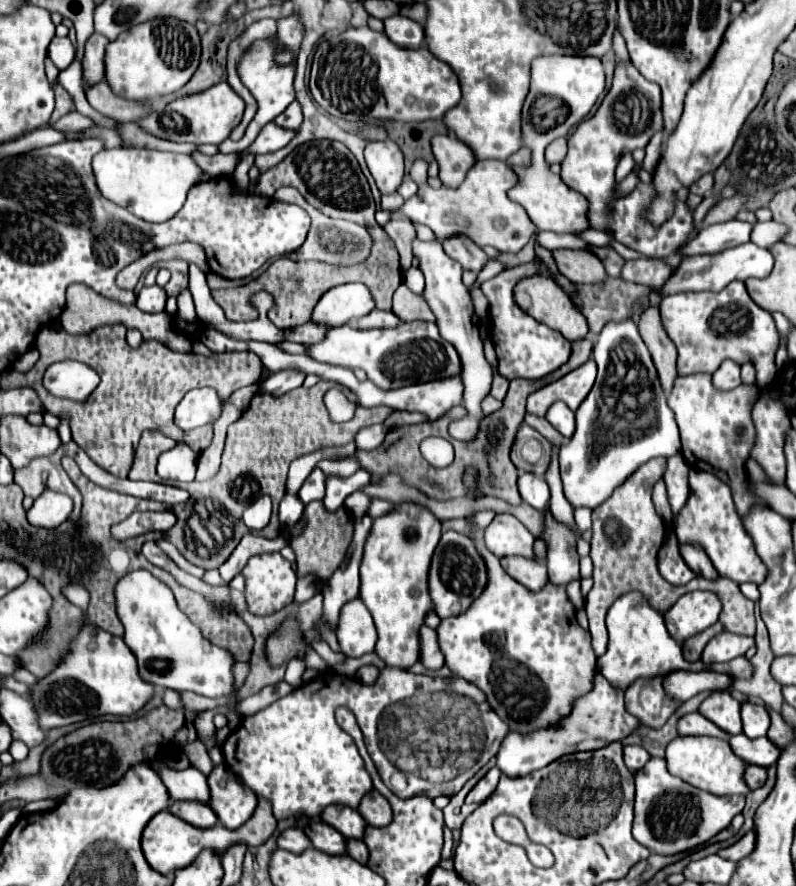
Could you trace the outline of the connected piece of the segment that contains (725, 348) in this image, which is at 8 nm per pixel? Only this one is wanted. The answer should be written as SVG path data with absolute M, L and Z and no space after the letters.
M733 281L719 293L701 291L667 295L659 309L663 327L679 351L679 375L715 373L725 359L731 359L739 365L753 361L757 369L757 385L761 385L761 389L775 383L775 351L779 345L777 327L773 325L771 313L757 307L757 303L749 297L743 281Z

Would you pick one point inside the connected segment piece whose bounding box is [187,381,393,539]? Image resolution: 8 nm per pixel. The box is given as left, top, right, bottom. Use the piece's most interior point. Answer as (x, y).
(308, 427)

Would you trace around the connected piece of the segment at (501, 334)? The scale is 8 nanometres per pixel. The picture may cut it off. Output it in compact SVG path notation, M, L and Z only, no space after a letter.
M533 259L529 263L505 269L493 279L481 283L481 291L489 301L489 321L491 321L489 327L491 327L491 339L495 345L495 353L499 359L499 371L507 379L515 379L515 377L541 379L553 373L555 369L559 369L569 359L569 353L571 353L571 345L567 345L567 341L561 335L555 335L553 329L537 323L533 317L523 313L513 299L513 289L517 281L539 275L541 273L539 267L541 267L541 261Z

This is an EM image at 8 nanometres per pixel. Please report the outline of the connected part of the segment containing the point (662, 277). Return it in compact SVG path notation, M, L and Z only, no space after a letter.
M637 259L637 261L627 261L623 271L621 271L625 281L633 281L639 285L645 285L649 289L651 305L659 305L663 299L661 287L667 283L671 277L671 269L663 261L649 261L649 259Z

